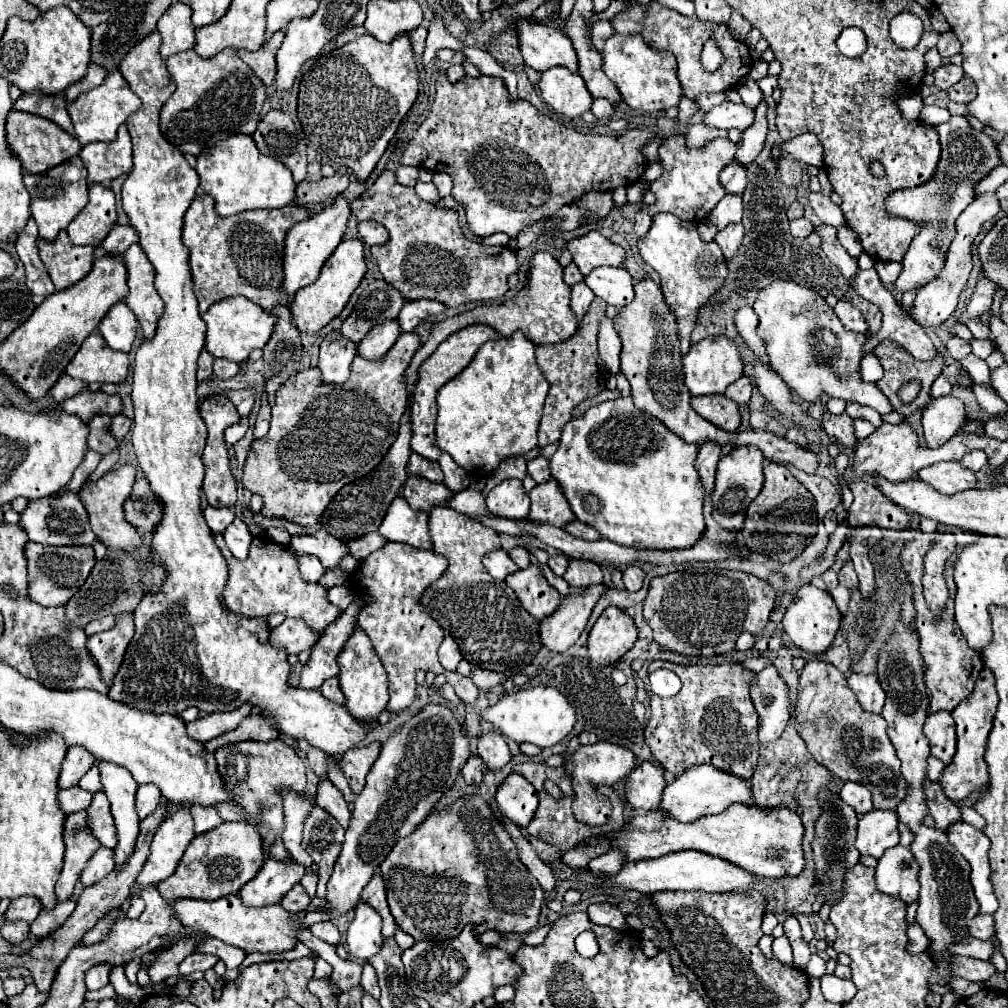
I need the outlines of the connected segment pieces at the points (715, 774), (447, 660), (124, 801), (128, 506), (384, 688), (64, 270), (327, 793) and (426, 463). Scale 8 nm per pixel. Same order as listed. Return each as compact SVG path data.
M694 766L686 770L682 776L668 780L668 786L664 788L662 794L660 808L680 822L690 822L708 814L718 814L734 802L754 804L754 796L752 796L752 788L748 786L748 780L740 776L732 776L730 772L720 772L718 768L712 766Z
M446 636L444 642L440 644L438 658L440 658L440 664L442 664L446 670L456 670L458 662L462 660L462 654L460 654L460 650L458 650L458 644L452 640L452 636Z
M98 762L102 774L104 792L112 804L112 816L116 820L118 844L114 848L116 868L128 862L136 848L136 838L140 834L140 818L134 810L134 794L138 784L132 780L132 774L126 768L120 768L110 762Z
M146 478L136 480L132 494L124 502L124 514L126 520L140 532L152 532L154 526L158 524L162 516L162 506L158 498L152 494Z
M358 626L354 628L354 634L348 638L348 642L344 644L344 650L338 654L338 668L340 668L338 680L340 680L340 690L346 698L344 702L346 710L362 724L376 722L380 712L384 712L388 706L388 678L380 658L376 656L370 644L370 638Z
M62 230L54 242L38 240L38 250L56 290L64 290L80 282L94 262L94 248L74 246L66 230Z
M330 780L318 782L316 794L314 794L314 802L316 802L320 808L324 808L326 812L330 812L344 828L348 826L348 820L350 820L348 804L346 804L342 792L340 792Z
M412 452L410 460L408 460L408 474L416 474L420 478L426 478L426 480L432 480L432 482L442 482L442 470L438 466L438 462L432 462L432 460L426 460L418 454Z

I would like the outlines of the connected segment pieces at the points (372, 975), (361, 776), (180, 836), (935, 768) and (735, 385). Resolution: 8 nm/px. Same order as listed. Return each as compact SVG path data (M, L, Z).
M364 964L364 974L362 974L362 986L368 994L372 994L374 998L380 998L380 986L376 980L376 970L372 968L372 964Z
M372 742L362 748L352 748L340 758L340 768L350 782L354 794L360 794L366 784L366 774L370 772L372 764L380 754L380 742Z
M182 806L176 814L166 818L154 838L152 838L152 848L150 856L140 872L140 876L134 882L134 892L138 892L148 886L148 884L158 884L164 878L172 876L186 846L194 838L194 820L190 816L190 808Z
M928 758L928 778L932 780L932 782L938 782L938 778L940 778L940 772L944 770L944 764L938 760L938 758Z
M742 376L738 378L736 382L732 382L726 390L726 396L730 400L734 400L736 404L746 404L750 400L750 394L752 394L752 380L748 376Z

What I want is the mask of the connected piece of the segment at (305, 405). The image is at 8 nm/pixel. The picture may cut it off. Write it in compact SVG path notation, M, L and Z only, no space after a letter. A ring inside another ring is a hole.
M416 332L400 334L384 358L370 362L356 356L352 362L352 374L344 384L324 384L324 380L320 380L320 370L310 368L302 370L294 380L288 380L278 388L276 402L272 406L270 430L264 438L252 442L242 468L244 488L252 494L262 496L264 506L260 514L264 518L284 518L300 526L316 526L328 502L342 486L368 474L382 462L388 448L398 436L400 418L406 410L410 394L404 382L404 374L418 348L420 336Z

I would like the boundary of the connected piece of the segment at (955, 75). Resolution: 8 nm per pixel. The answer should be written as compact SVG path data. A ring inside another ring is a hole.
M948 64L948 66L936 68L932 76L934 76L934 84L936 84L940 90L948 90L952 84L956 84L956 82L962 80L964 70L962 70L962 66Z

